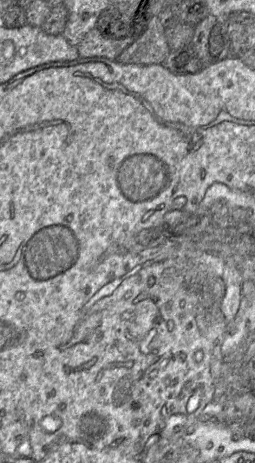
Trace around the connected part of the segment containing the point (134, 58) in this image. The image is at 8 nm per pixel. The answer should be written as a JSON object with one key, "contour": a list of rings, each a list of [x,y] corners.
{"contour":[[[153,30],[144,33],[136,44],[126,49],[116,60],[123,64],[164,65],[172,52],[166,31]]]}

